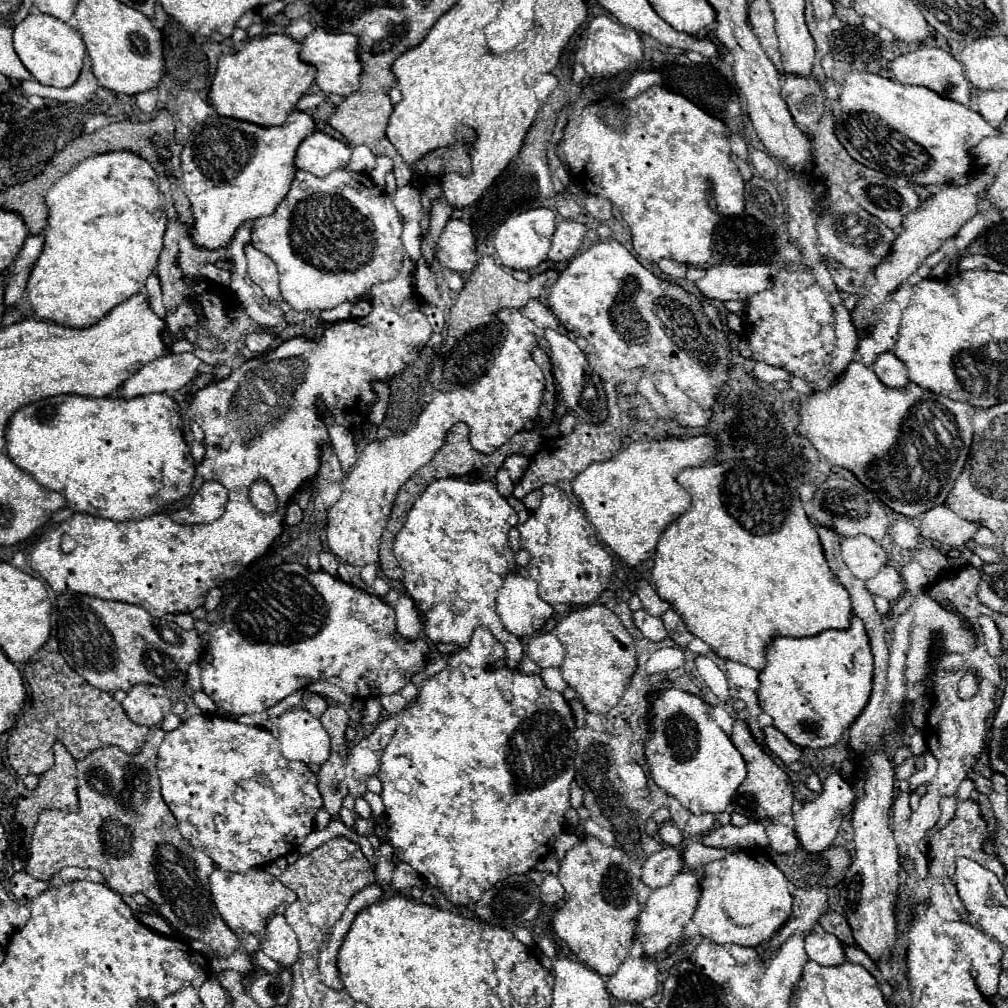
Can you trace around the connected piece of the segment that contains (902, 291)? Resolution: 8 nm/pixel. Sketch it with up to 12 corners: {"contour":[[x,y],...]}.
{"contour":[[902,284],[894,292],[894,302],[906,308],[912,296],[912,284]]}

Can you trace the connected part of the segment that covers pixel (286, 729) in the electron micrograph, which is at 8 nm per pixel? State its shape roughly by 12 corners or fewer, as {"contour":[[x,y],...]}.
{"contour":[[306,708],[278,720],[286,760],[324,764],[330,736]]}

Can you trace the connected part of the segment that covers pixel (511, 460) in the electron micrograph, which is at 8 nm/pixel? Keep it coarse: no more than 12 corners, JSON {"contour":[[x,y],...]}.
{"contour":[[512,454],[504,462],[504,470],[514,482],[524,476],[528,460]]}

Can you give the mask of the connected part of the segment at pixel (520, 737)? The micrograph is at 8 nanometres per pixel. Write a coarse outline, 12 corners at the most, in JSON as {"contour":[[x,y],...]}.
{"contour":[[470,644],[398,712],[386,838],[452,904],[562,832],[574,718]]}

